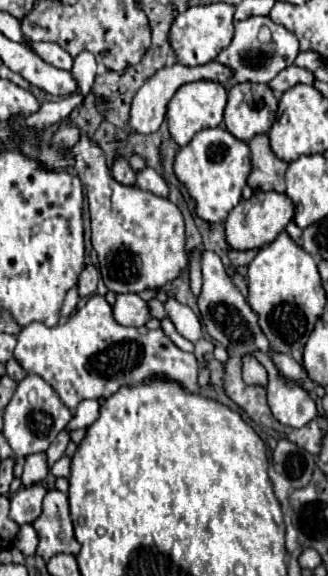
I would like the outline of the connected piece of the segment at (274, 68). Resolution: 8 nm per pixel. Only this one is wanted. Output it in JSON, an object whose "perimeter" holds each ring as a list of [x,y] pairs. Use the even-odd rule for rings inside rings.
{"perimeter":[[[253,16],[249,20],[241,20],[241,22],[235,22],[235,36],[231,40],[231,44],[221,50],[215,58],[215,62],[227,66],[233,70],[233,76],[225,82],[225,88],[231,90],[235,84],[241,84],[241,82],[271,82],[281,70],[293,66],[293,60],[297,58],[299,54],[299,40],[289,32],[285,30],[283,26],[275,24],[271,18],[267,16]],[[261,26],[267,26],[273,34],[273,40],[277,44],[277,52],[271,50],[271,46],[261,46],[257,36],[259,36],[259,30]]]}

